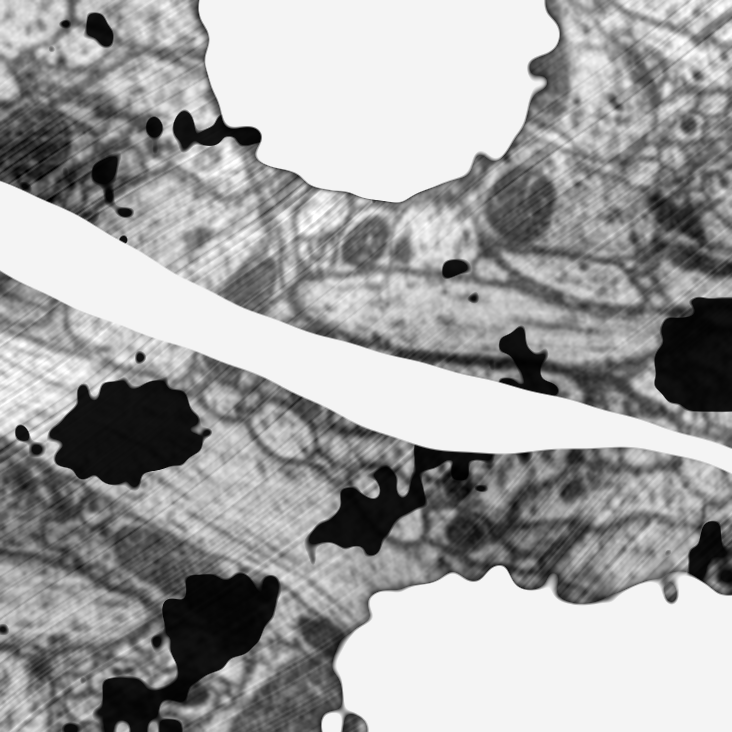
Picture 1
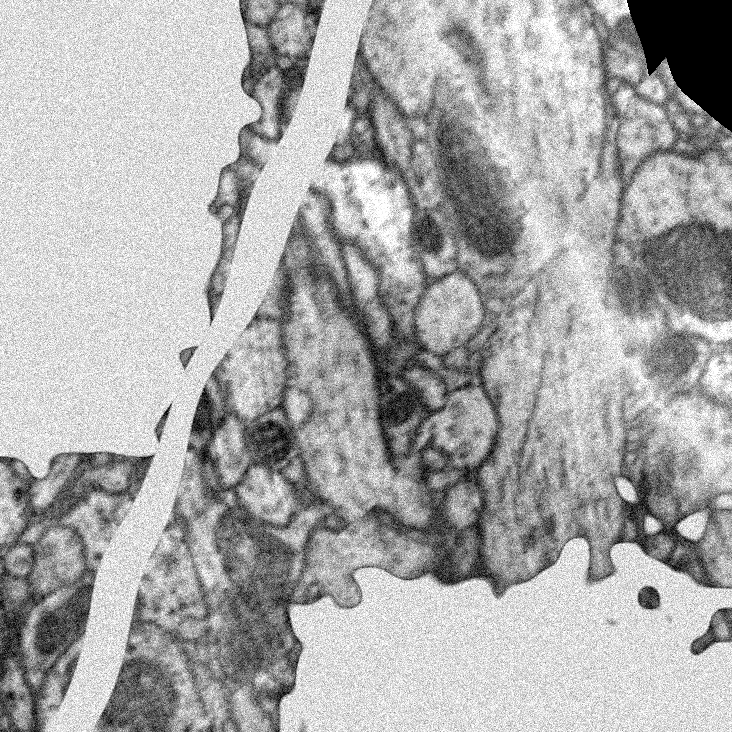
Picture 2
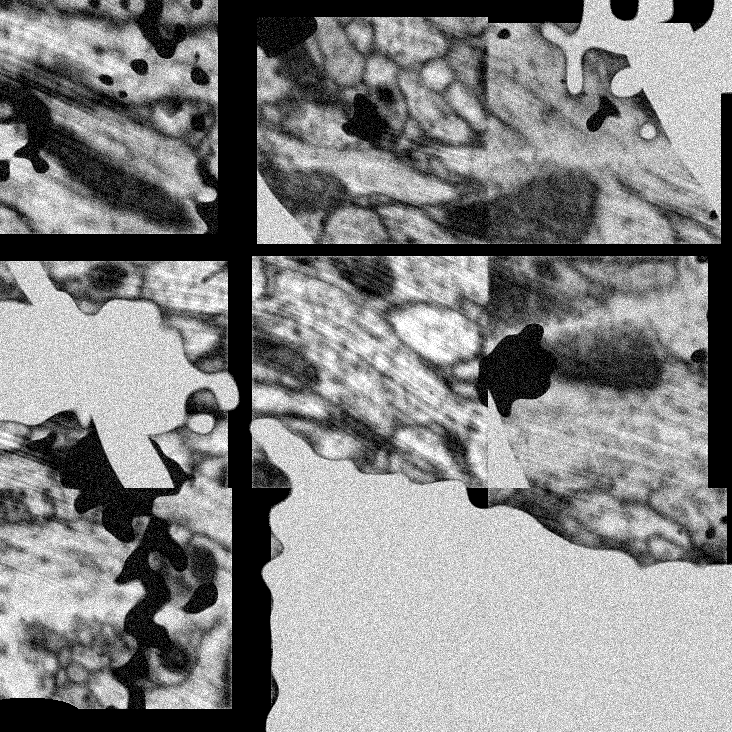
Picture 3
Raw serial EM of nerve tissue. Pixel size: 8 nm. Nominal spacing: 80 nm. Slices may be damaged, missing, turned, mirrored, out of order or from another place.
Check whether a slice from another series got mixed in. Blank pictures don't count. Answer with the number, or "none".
none

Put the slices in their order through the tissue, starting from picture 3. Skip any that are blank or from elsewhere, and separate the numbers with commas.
3, 2, 1

